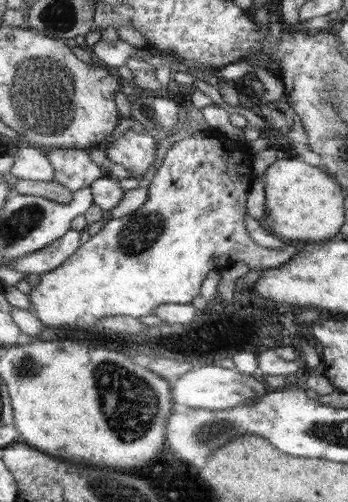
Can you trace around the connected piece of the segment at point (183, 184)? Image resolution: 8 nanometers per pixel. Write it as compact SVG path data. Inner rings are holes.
M204 129L196 132L196 135L184 138L175 143L167 152L160 166L155 174L155 177L149 185L147 185L150 199L144 207L140 207L134 214L130 213L121 219L107 218L105 225L100 231L94 234L83 246L72 256L68 261L65 261L62 266L57 267L52 272L47 272L41 276L39 283L33 286L29 296L33 303L34 314L42 323L43 326L50 326L53 328L62 326L76 326L77 328L88 328L97 326L102 319L108 316L132 316L144 317L144 315L154 315L154 310L164 304L174 302L175 304L188 305L192 304L194 299L200 297L200 289L202 283L206 281L206 275L210 271L222 272L223 270L232 267L234 263L243 261L248 265L251 271L260 271L268 269L277 269L284 265L298 250L300 246L307 244L307 242L286 243L282 248L268 248L258 245L246 227L246 199L250 195L250 187L252 187L253 174L251 156L245 152L245 143L242 138L228 138L216 130Z

